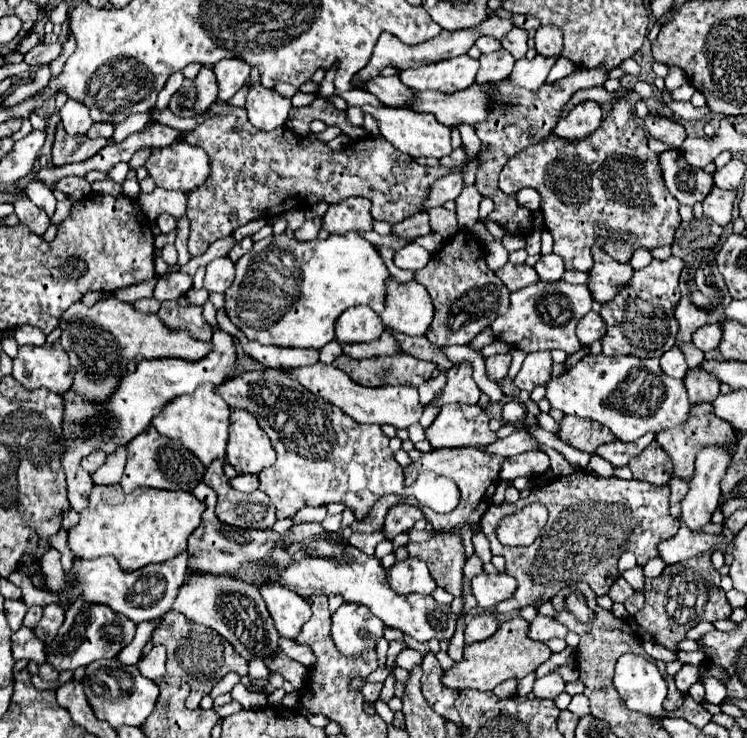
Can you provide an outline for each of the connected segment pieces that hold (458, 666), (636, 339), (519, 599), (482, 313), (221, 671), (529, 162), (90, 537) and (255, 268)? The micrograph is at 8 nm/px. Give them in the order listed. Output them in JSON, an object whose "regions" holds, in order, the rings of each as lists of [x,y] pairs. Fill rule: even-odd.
{"regions":[[[[511,617],[499,625],[495,635],[481,643],[465,645],[463,661],[455,663],[449,671],[445,671],[445,683],[451,689],[477,689],[477,691],[491,691],[495,685],[507,679],[521,679],[533,673],[541,663],[551,657],[551,649],[541,643],[529,639],[529,621],[523,617]]],[[[679,257],[667,261],[653,259],[651,265],[635,271],[631,283],[609,303],[603,303],[601,317],[607,323],[607,333],[601,339],[603,355],[635,355],[661,357],[675,345],[677,319],[673,315],[679,303],[679,275],[685,263]]],[[[587,471],[557,477],[531,491],[531,503],[543,503],[549,509],[549,519],[543,535],[529,547],[499,543],[495,529],[507,515],[507,503],[491,505],[481,519],[481,531],[491,543],[491,553],[505,557],[505,571],[519,583],[513,597],[495,605],[493,611],[511,615],[527,605],[547,603],[561,587],[571,587],[579,581],[589,583],[597,595],[607,595],[617,579],[617,561],[625,551],[635,553],[637,565],[643,567],[659,555],[659,543],[679,531],[679,523],[669,515],[669,495],[669,487],[655,487],[637,479],[601,479]]],[[[465,231],[447,239],[431,261],[415,273],[415,281],[425,285],[433,299],[435,317],[427,331],[427,339],[435,345],[469,345],[477,333],[491,327],[499,315],[509,311],[511,291],[493,271],[487,269],[483,245]]],[[[177,611],[165,613],[161,627],[153,633],[153,643],[163,643],[167,647],[167,675],[181,677],[191,687],[189,697],[187,697],[189,709],[197,709],[201,697],[205,697],[211,691],[211,687],[229,671],[241,677],[249,673],[249,663],[241,655],[235,653],[235,649],[231,647],[227,639],[223,639],[217,631],[205,625],[197,625],[189,621],[185,615]]],[[[625,99],[615,101],[613,111],[603,119],[601,127],[581,143],[565,143],[551,135],[537,147],[527,147],[513,155],[499,175],[499,187],[505,193],[517,193],[523,187],[533,187],[541,193],[541,213],[545,227],[555,239],[553,253],[563,257],[567,269],[589,271],[593,267],[591,249],[597,245],[617,263],[629,263],[635,249],[643,247],[653,251],[655,247],[671,245],[675,231],[681,225],[679,201],[667,191],[659,167],[659,157],[647,147],[647,135],[637,125],[631,103]]],[[[95,485],[89,495],[89,507],[79,513],[79,523],[69,529],[69,547],[75,557],[97,559],[103,555],[113,555],[125,571],[135,571],[149,563],[163,563],[177,557],[187,549],[187,539],[201,523],[205,503],[201,503],[193,493],[185,491],[163,491],[151,487],[139,487],[133,493],[123,493],[121,485]]],[[[357,231],[305,243],[287,235],[261,239],[235,263],[235,269],[237,277],[229,291],[225,291],[227,317],[247,335],[247,339],[263,345],[321,349],[335,339],[335,321],[345,309],[355,305],[369,305],[375,313],[385,309],[389,271],[375,245],[363,239]]]]}

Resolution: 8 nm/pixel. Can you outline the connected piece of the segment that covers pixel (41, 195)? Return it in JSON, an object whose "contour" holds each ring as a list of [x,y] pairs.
{"contour":[[[29,183],[29,187],[25,189],[25,193],[29,195],[29,199],[41,207],[47,215],[53,215],[55,213],[55,205],[57,205],[57,199],[53,197],[53,191],[49,187],[45,187],[43,183]]]}

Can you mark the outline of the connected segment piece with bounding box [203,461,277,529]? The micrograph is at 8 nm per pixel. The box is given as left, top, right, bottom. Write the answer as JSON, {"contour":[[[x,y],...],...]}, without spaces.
{"contour":[[[211,463],[205,471],[203,483],[207,483],[219,497],[215,513],[217,517],[235,527],[243,529],[271,529],[275,523],[275,507],[271,499],[257,491],[239,493],[231,487],[229,479],[223,473],[223,463]]]}

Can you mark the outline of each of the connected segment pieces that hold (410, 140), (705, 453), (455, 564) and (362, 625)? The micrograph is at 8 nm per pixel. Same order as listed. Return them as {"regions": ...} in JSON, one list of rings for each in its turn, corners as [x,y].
{"regions":[[[[370,105],[350,107],[347,110],[347,117],[354,126],[362,126],[366,114],[377,117],[381,135],[395,149],[399,149],[401,153],[407,153],[411,157],[437,157],[437,159],[441,159],[441,157],[445,157],[445,155],[449,155],[453,151],[449,129],[445,125],[437,123],[437,119],[433,115],[429,115],[429,113],[417,113],[417,111],[409,109],[409,107],[381,107],[381,109],[375,109]]],[[[705,447],[697,455],[695,477],[689,481],[689,493],[681,501],[681,521],[699,535],[711,523],[713,511],[719,507],[719,483],[727,471],[731,451],[723,447]]],[[[437,533],[423,543],[407,543],[409,557],[421,559],[427,563],[429,573],[437,587],[443,587],[451,595],[459,597],[463,587],[463,565],[467,561],[463,553],[463,543],[455,535]]],[[[343,603],[333,613],[331,637],[341,655],[361,655],[367,649],[375,649],[383,631],[385,623],[363,605]]]]}

